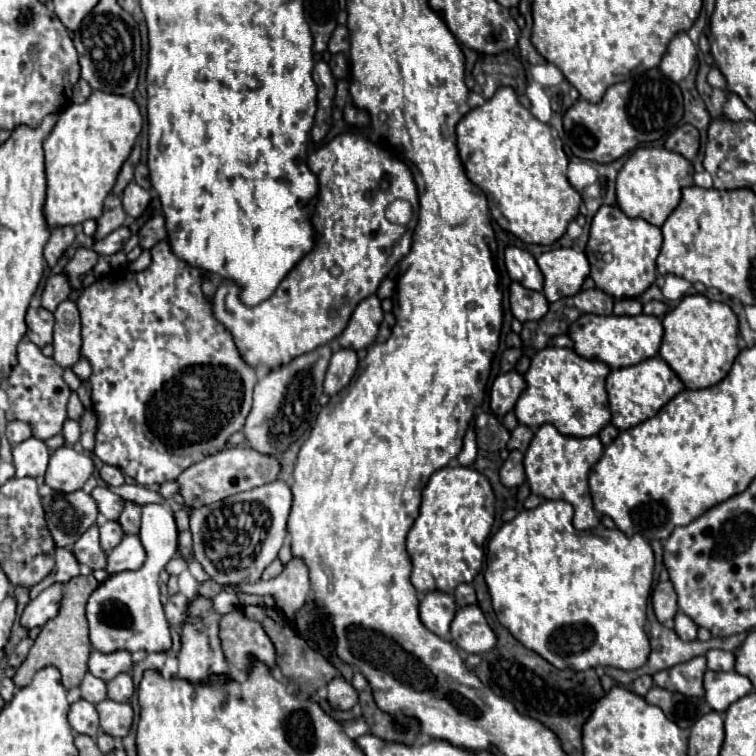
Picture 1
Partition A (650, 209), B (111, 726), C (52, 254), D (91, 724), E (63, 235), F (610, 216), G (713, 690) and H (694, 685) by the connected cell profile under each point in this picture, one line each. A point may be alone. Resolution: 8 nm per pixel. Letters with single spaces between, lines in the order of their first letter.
A
B
C E
D
F
G
H

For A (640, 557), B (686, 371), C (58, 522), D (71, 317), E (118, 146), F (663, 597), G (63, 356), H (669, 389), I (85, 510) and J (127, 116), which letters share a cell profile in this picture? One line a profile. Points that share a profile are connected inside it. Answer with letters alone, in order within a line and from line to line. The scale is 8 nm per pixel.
A
B
C I
D G
E J
F
H

